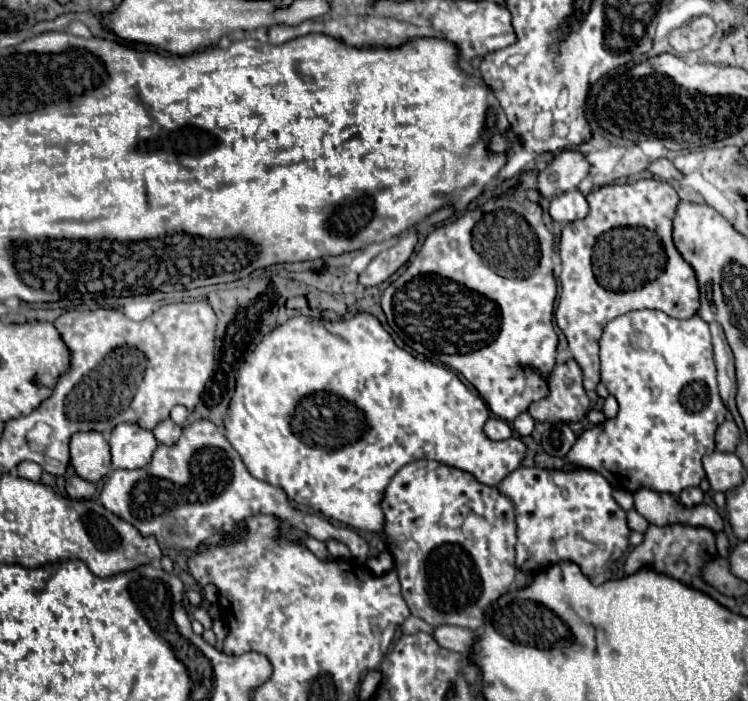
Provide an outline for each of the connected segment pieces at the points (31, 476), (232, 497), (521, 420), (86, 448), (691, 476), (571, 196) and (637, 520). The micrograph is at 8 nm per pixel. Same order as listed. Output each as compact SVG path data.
M20 462L18 468L16 468L18 476L20 478L28 478L28 480L40 480L40 474L42 474L42 466L36 464L36 462Z
M196 420L186 426L174 446L158 444L146 466L110 472L100 500L104 508L128 520L140 534L154 534L160 546L172 550L196 552L202 546L234 544L238 536L246 534L242 528L244 520L256 514L270 514L280 520L282 530L294 528L324 542L336 538L350 548L354 560L368 560L368 542L354 530L336 528L328 520L292 508L282 488L254 478L222 430L210 420Z
M522 412L522 414L514 420L514 430L516 430L520 436L532 434L532 430L534 430L534 420L532 420L532 416L530 416L528 412Z
M76 432L70 438L70 464L76 464L76 474L90 482L100 482L110 472L110 446L100 432Z
M634 310L634 312L622 314L622 316L614 318L612 322L608 322L606 328L604 328L604 334L600 338L600 362L602 362L600 382L616 398L618 404L620 404L620 410L618 410L616 418L602 422L602 426L588 428L576 440L576 448L572 448L572 452L568 452L568 456L564 458L564 462L570 462L570 464L574 464L578 468L596 470L596 472L600 472L612 484L612 488L626 490L626 492L636 492L638 488L650 488L654 492L672 492L674 496L678 496L684 488L698 486L700 480L706 476L704 468L702 468L702 456L714 452L714 432L724 422L724 414L726 414L726 406L722 408L722 398L718 394L716 366L714 366L714 358L712 358L712 342L710 342L708 324L704 320L700 320L698 314L694 314L688 320L678 320L678 318L666 316L664 312L658 312L658 310Z
M578 190L564 192L562 196L558 196L550 202L550 216L556 222L562 222L562 224L572 222L572 220L584 218L586 214L588 214L588 202L582 196L582 192L578 192Z
M630 510L630 512L628 512L628 526L630 526L630 530L646 532L646 528L648 528L648 520L646 520L644 516L640 516L636 510Z

